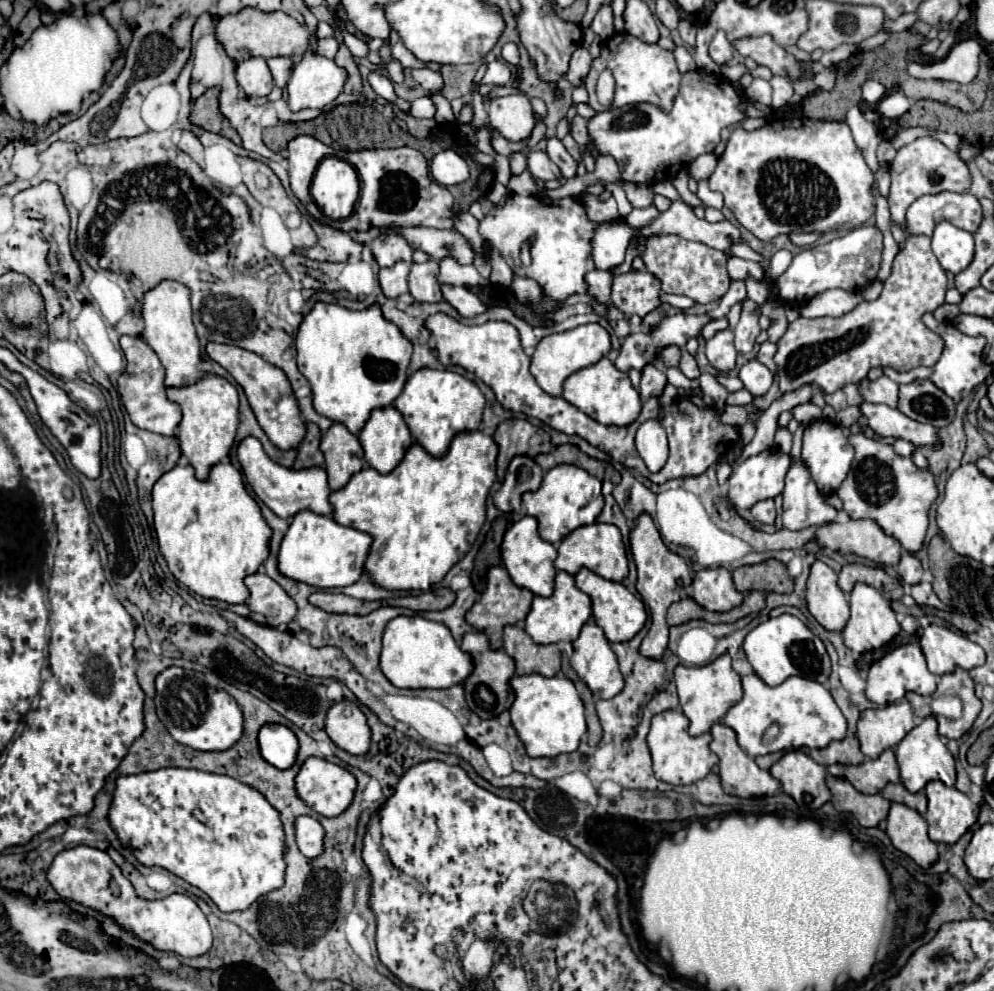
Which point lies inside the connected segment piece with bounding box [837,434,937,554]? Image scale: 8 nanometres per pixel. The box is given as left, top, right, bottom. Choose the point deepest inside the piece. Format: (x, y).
(891, 490)

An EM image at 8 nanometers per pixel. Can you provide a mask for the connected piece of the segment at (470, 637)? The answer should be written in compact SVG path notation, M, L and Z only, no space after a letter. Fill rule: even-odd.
M467 632L463 636L461 648L465 652L469 652L473 658L473 672L469 674L469 678L463 684L465 700L467 700L469 708L479 718L485 718L485 720L499 716L503 710L509 710L515 700L515 694L509 686L509 680L515 674L515 664L511 660L511 656L507 656L507 652L503 652L503 650L493 650L489 646L489 640L481 632Z

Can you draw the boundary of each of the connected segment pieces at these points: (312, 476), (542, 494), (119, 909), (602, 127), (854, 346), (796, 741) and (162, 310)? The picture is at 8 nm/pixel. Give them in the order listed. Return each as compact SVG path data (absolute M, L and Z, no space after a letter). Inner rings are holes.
M247 436L239 442L237 458L239 458L239 464L243 468L243 474L249 482L249 486L255 490L259 500L263 504L267 504L279 518L287 520L301 510L311 510L315 514L325 514L325 516L329 516L333 512L333 508L329 504L329 492L331 490L327 486L327 474L323 468L309 468L309 470L285 468L285 466L273 462L265 454L261 442L253 436Z
M559 464L543 476L543 484L539 490L523 494L523 504L527 508L527 514L537 518L539 536L551 544L557 544L575 528L593 524L597 520L603 510L601 480L579 466Z
M75 846L59 852L47 872L47 880L61 898L93 908L103 916L111 916L121 930L133 934L141 942L151 944L155 950L175 952L179 956L193 958L205 954L211 948L211 928L193 898L189 898L187 894L171 894L163 900L139 898L133 884L101 850L89 846Z
M699 70L687 72L681 78L681 88L669 114L663 114L653 104L633 104L611 108L589 118L587 132L591 142L589 146L585 146L585 150L589 150L593 158L597 158L599 154L613 156L621 168L623 182L653 184L671 180L697 156L713 152L725 126L737 124L745 118L737 108L741 100L743 96L723 76L713 76Z
M909 236L907 244L901 248L901 252L895 256L893 272L885 280L883 292L873 302L861 302L855 310L851 310L845 316L839 318L797 318L789 324L783 338L777 342L777 378L779 378L779 390L781 394L789 394L805 384L817 386L825 394L833 394L835 390L847 386L847 384L859 384L871 368L893 368L897 372L907 372L917 366L931 366L937 362L943 350L943 342L939 336L935 336L931 330L925 328L921 322L921 316L925 312L933 312L937 306L945 302L947 292L947 276L945 270L939 266L935 254L931 252L931 240L929 236Z
M749 674L743 678L743 698L737 702L723 720L729 728L735 730L739 746L749 756L761 756L779 750L797 750L797 748L825 748L833 740L843 740L847 732L847 720L833 696L823 684L815 684L813 680L803 680L799 676L791 676L781 686L767 686L759 676ZM771 724L779 724L779 734L771 742L763 742L763 732Z
M175 280L159 282L155 288L143 294L141 316L145 322L141 338L151 346L151 350L159 356L165 368L165 386L187 386L199 380L203 376L197 370L197 364L201 362L201 350L199 350L199 340L195 336L193 320L191 320L189 288Z

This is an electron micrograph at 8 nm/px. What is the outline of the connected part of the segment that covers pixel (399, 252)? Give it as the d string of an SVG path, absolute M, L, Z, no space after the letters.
M383 234L371 244L371 254L381 268L387 268L387 266L393 266L399 260L411 262L413 250L409 248L409 244L401 236Z

